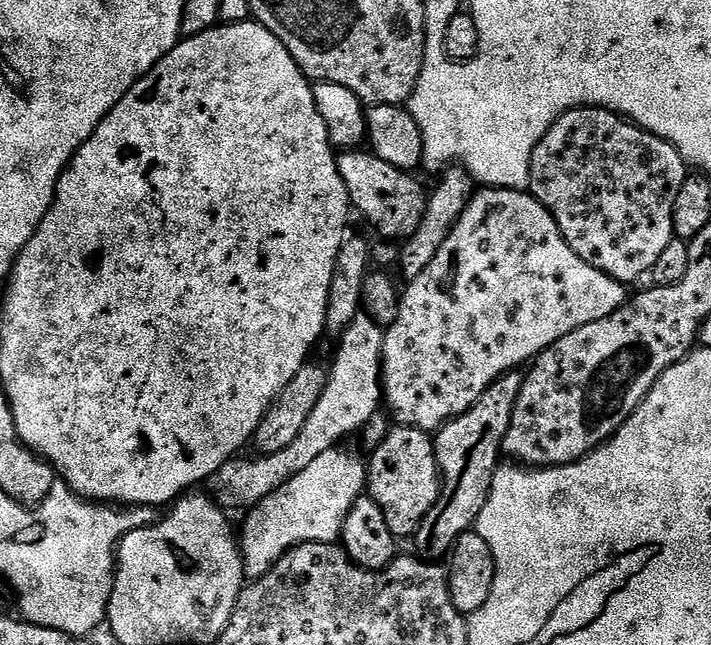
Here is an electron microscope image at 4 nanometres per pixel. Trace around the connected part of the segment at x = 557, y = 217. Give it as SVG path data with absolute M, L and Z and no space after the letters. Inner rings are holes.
M572 108L569 112L563 112L550 126L550 130L538 142L538 146L532 151L532 161L530 162L530 182L527 191L552 215L554 222L558 222L558 230L562 230L562 238L582 258L582 262L590 262L594 270L602 270L610 278L614 278L619 284L632 286L635 280L640 280L651 273L654 262L658 262L658 257L666 251L666 246L674 239L674 198L678 198L678 190L682 190L682 182L690 174L689 165L685 164L682 154L670 142L650 134L645 128L640 128L631 120L623 117L618 112L607 112L604 108Z

